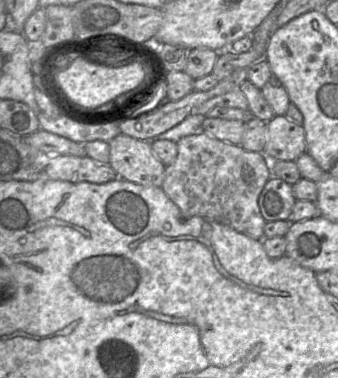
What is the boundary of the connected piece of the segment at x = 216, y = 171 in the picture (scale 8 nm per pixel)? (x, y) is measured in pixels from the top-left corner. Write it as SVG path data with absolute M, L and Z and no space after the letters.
M206 132L184 136L177 142L178 153L175 160L165 166L161 188L179 207L184 216L200 216L224 225L255 240L263 240L264 225L258 205L258 197L272 176L271 161L260 152L245 150L240 144L219 140Z

